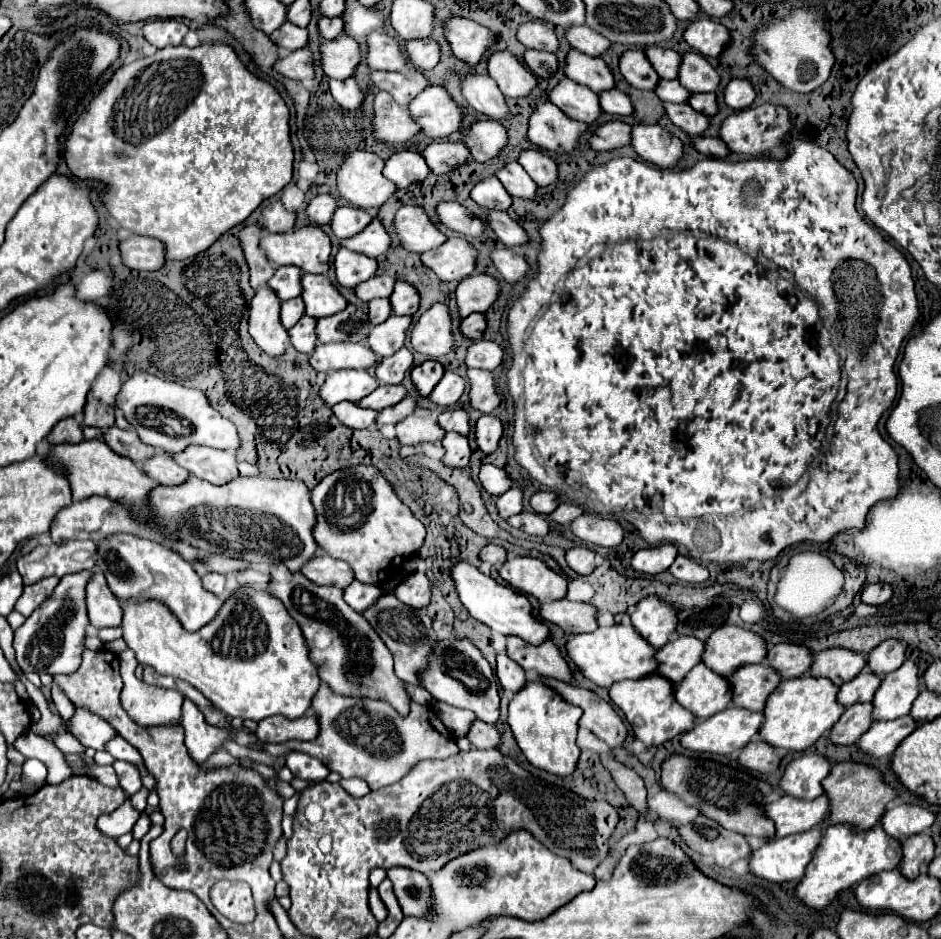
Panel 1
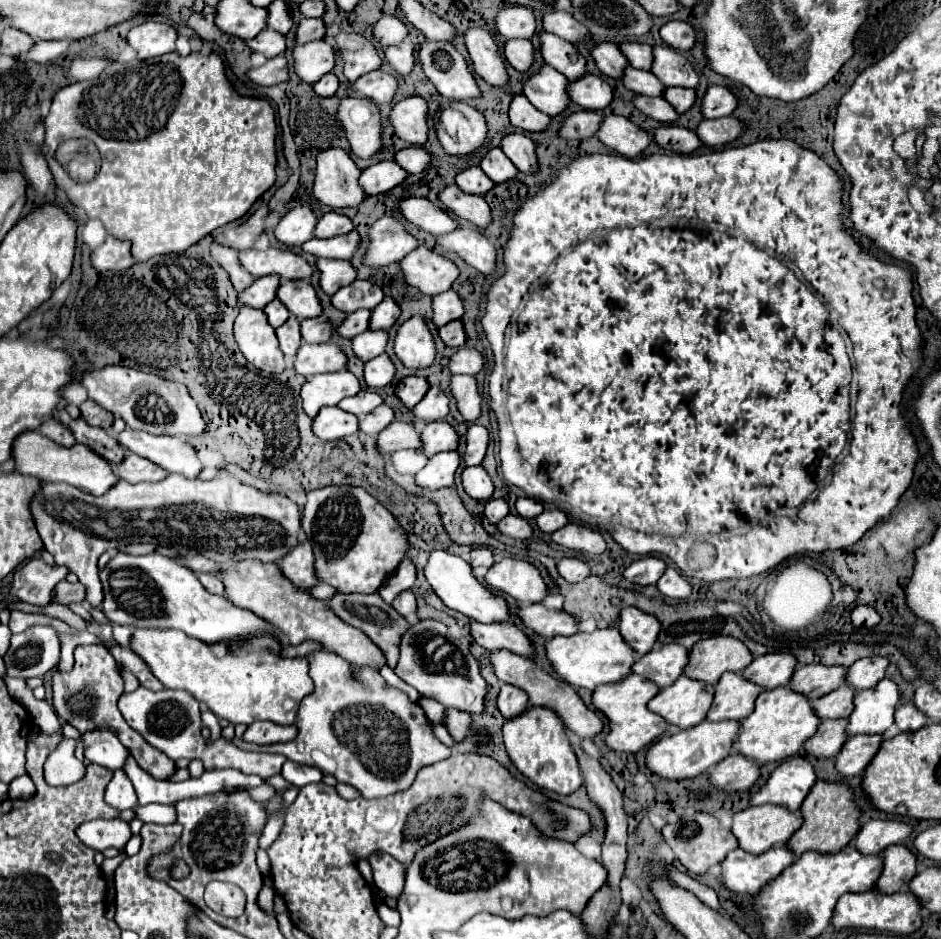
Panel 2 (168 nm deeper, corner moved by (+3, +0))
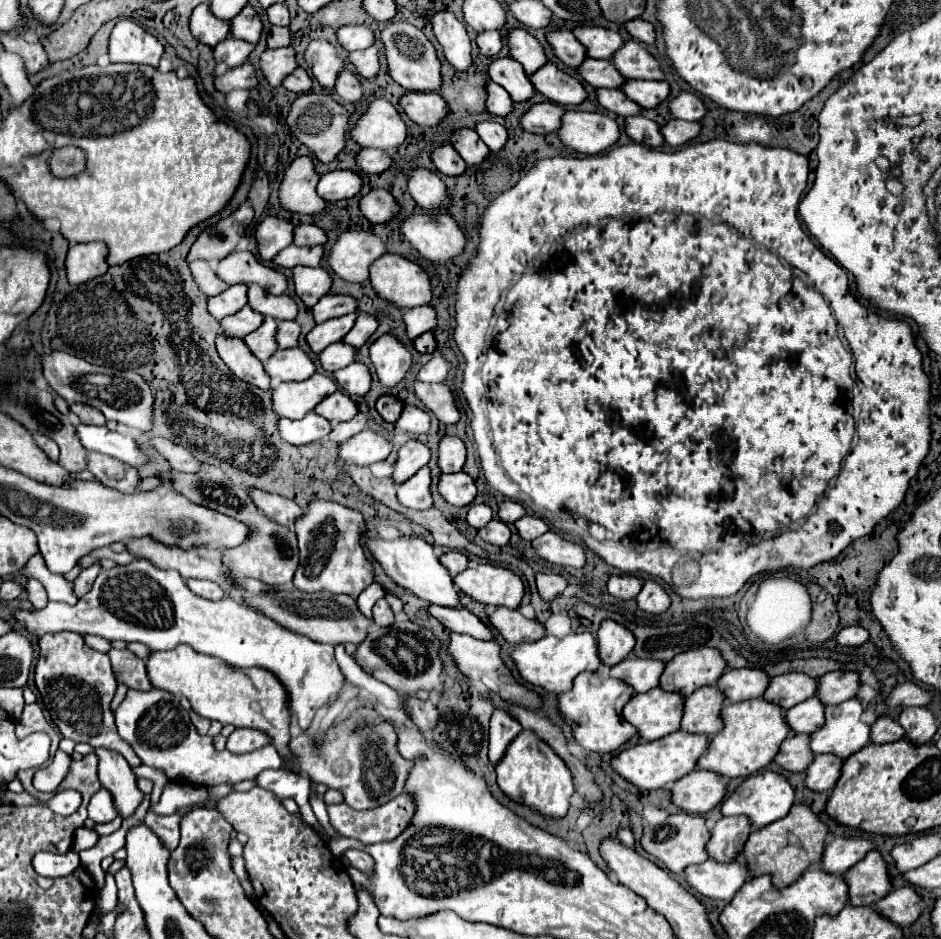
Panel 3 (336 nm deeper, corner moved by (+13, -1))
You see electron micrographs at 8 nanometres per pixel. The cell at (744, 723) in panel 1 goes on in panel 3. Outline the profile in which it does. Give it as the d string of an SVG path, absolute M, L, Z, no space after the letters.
M676 731L676 733L670 733L668 737L662 737L658 741L640 743L640 745L634 745L630 749L620 751L618 755L612 757L610 765L628 783L636 785L638 789L652 791L652 789L664 789L670 783L674 783L676 779L688 775L696 767L696 761L700 759L700 755L706 753L706 749L708 749L706 735Z

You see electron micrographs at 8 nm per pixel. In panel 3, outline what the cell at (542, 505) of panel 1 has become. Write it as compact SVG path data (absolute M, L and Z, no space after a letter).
M502 501L498 505L498 517L500 517L500 521L504 521L508 525L514 523L516 519L520 519L524 513L526 513L524 507L520 503L516 503L516 501Z

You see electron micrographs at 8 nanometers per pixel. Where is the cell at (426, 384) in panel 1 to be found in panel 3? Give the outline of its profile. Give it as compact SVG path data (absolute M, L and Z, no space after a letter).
M384 395L376 401L376 411L380 413L380 417L388 423L396 423L400 413L402 413L402 401L398 401L396 397Z

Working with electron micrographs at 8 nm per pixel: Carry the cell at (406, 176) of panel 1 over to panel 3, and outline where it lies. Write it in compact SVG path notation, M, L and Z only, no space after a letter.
M330 171L320 177L318 181L318 195L324 197L324 201L338 201L348 199L352 195L358 195L362 189L360 173L356 171Z

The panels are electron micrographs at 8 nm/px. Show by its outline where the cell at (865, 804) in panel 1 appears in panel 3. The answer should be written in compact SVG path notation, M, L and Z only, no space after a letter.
M792 805L790 813L782 817L780 821L774 821L772 825L766 825L764 829L752 831L742 857L746 861L746 867L750 869L752 877L758 875L770 875L772 885L776 887L788 887L792 885L812 863L818 863L824 851L824 837L828 835L828 827L818 821L818 817L806 807L806 805Z

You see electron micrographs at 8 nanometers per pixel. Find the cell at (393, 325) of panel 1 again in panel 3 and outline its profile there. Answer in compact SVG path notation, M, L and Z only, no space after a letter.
M338 341L338 343L332 343L330 347L326 347L318 355L318 363L322 365L322 369L326 373L334 373L334 371L344 369L346 365L350 365L354 361L354 357L356 357L356 349Z

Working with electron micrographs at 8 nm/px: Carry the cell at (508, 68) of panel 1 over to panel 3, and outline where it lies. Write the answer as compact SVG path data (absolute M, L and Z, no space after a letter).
M436 11L430 19L436 41L444 49L446 61L460 71L466 71L472 63L470 59L470 39L462 21L454 17L450 11Z

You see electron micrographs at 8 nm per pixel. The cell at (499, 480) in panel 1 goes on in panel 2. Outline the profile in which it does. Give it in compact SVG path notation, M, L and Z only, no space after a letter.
M470 466L462 472L462 484L468 496L476 500L488 500L494 494L494 482L482 466Z

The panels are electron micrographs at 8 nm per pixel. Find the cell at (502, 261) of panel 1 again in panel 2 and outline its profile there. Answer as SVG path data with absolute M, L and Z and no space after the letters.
M458 228L450 234L438 236L436 244L440 244L444 250L456 252L464 262L474 266L476 270L484 274L492 274L496 270L496 248L488 242L486 236L482 236L476 228Z

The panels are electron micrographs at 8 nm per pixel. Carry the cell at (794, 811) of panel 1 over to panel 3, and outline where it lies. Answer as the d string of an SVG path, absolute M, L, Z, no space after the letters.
M722 817L720 821L716 821L706 843L708 859L714 859L718 863L736 861L740 857L740 851L744 849L748 833L750 825L746 817Z

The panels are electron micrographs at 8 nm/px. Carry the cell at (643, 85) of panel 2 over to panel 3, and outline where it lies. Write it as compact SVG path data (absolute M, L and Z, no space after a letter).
M584 59L584 63L576 69L582 81L592 85L594 89L606 87L606 89L620 89L624 83L624 77L614 69L610 61L600 61L600 59Z

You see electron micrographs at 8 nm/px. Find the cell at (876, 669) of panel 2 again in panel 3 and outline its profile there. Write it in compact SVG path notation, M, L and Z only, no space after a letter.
M834 671L818 679L816 697L822 701L822 705L838 705L842 701L852 699L858 693L858 687L860 683L856 673Z

